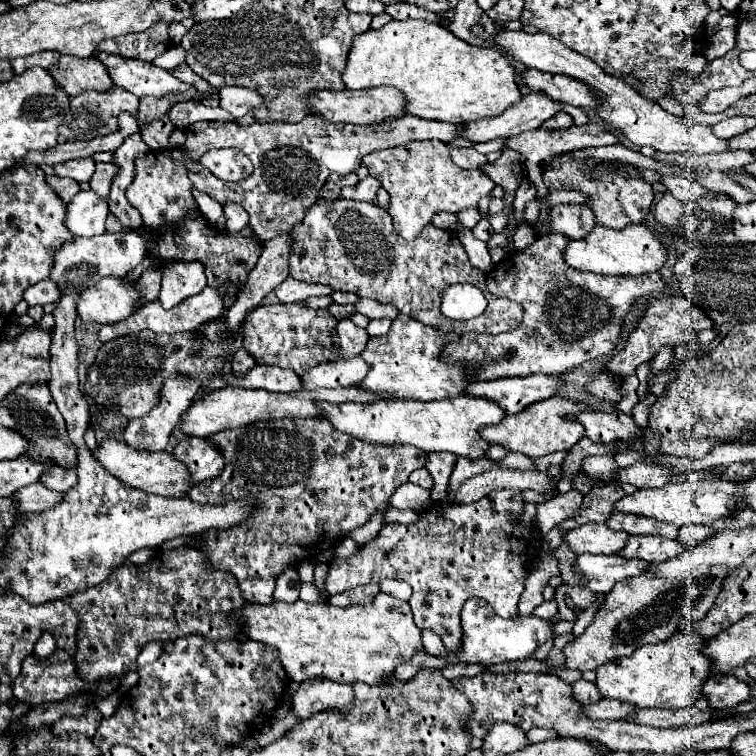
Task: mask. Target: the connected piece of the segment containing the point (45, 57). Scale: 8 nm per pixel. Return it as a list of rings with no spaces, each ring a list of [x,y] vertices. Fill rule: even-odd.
[[[43,51],[43,53],[35,53],[35,55],[25,57],[25,67],[39,65],[39,67],[43,67],[43,69],[49,69],[49,67],[55,65],[57,61],[59,61],[59,53],[55,53],[55,51]]]

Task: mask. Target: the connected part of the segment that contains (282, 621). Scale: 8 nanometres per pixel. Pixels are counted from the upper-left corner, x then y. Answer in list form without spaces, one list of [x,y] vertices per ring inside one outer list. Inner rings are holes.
[[[379,593],[373,605],[353,605],[347,609],[329,603],[295,603],[275,601],[271,605],[245,605],[239,611],[241,633],[267,647],[275,647],[279,661],[289,679],[301,683],[313,677],[325,677],[337,683],[363,681],[379,685],[395,667],[409,661],[421,645],[421,629],[413,623],[407,601],[399,601],[387,593]]]

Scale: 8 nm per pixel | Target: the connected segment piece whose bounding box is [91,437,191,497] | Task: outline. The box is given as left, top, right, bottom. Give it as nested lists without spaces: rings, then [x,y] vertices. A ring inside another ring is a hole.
[[[107,437],[91,453],[105,471],[109,471],[113,477],[117,477],[129,487],[155,493],[155,495],[165,495],[165,497],[185,497],[191,489],[187,467],[183,467],[183,463],[179,463],[169,451],[157,451],[157,453],[139,451],[129,447],[125,441]]]

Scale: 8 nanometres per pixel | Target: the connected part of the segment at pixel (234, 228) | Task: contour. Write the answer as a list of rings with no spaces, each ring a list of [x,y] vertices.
[[[225,205],[223,213],[225,213],[225,229],[229,233],[239,233],[249,223],[247,211],[243,211],[243,207],[239,205]]]

